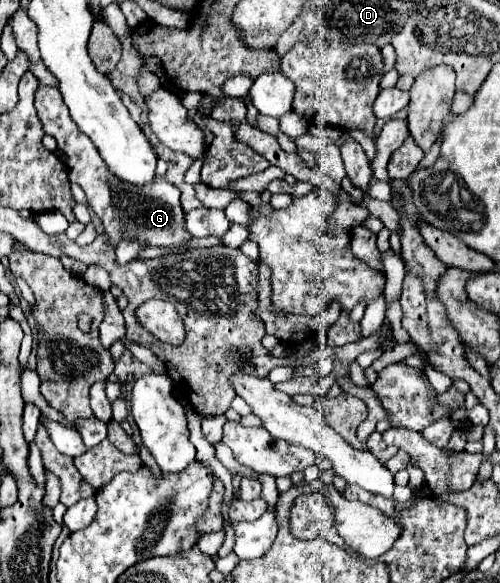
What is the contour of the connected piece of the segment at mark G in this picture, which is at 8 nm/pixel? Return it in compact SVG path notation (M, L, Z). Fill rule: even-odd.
M39 83L35 91L35 109L43 123L45 133L55 137L59 149L67 153L67 167L71 167L69 177L73 183L77 183L85 191L89 207L103 221L105 237L113 247L117 247L121 241L137 241L145 247L189 249L191 235L185 229L185 213L179 201L181 191L175 185L167 181L157 181L151 185L135 187L115 177L107 169L107 163L101 159L93 141L85 133L79 131L75 121L71 121L69 109L63 103L57 87Z

